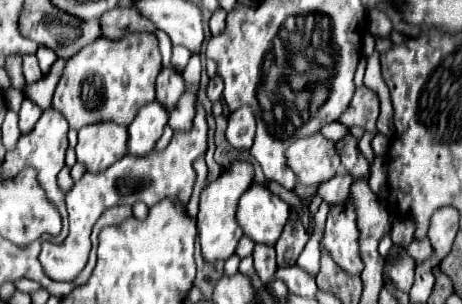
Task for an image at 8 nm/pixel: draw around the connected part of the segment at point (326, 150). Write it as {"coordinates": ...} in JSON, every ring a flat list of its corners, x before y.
{"coordinates":[[321,133,297,139,287,149,287,165,303,185,321,185,339,171,339,151]]}

